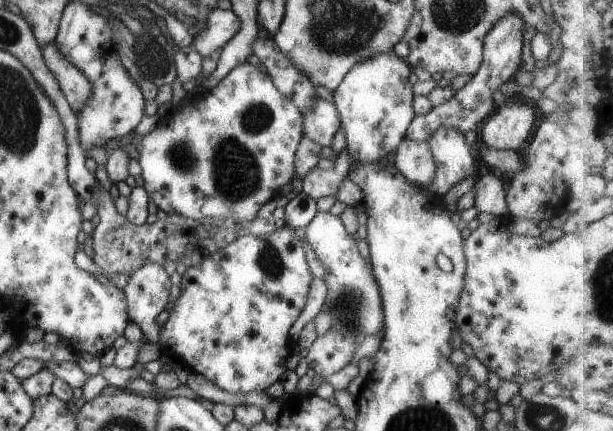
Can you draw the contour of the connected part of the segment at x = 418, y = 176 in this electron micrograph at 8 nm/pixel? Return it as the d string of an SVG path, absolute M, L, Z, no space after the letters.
M404 138L395 149L396 169L412 183L428 187L435 178L436 164L428 141Z

